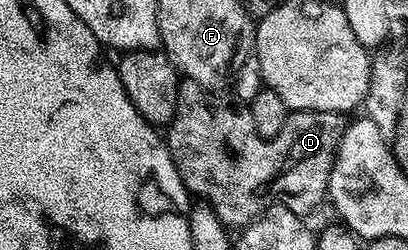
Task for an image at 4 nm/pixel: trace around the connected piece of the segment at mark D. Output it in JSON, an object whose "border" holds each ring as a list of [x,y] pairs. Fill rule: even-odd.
{"border":[[[181,78],[180,88],[178,89],[176,115],[172,118],[172,122],[167,124],[166,142],[168,144],[168,152],[172,154],[172,160],[176,162],[176,167],[180,171],[180,177],[184,180],[185,187],[188,188],[189,192],[196,194],[197,191],[198,194],[205,195],[205,197],[208,198],[205,200],[215,209],[216,215],[225,223],[225,226],[228,227],[234,227],[234,225],[244,227],[251,223],[252,220],[267,207],[267,200],[264,200],[264,198],[268,198],[268,201],[275,201],[279,206],[290,208],[290,210],[298,216],[308,216],[307,214],[314,210],[320,202],[325,202],[328,194],[328,178],[330,177],[332,166],[336,160],[336,150],[340,144],[340,138],[344,135],[344,128],[346,126],[345,116],[338,111],[292,111],[288,116],[286,125],[282,129],[282,133],[278,133],[273,139],[264,139],[261,135],[256,134],[256,130],[254,129],[254,117],[248,115],[247,106],[237,106],[235,102],[232,103],[227,103],[227,101],[220,96],[220,93],[217,93],[215,90],[199,87],[193,79]]]}

